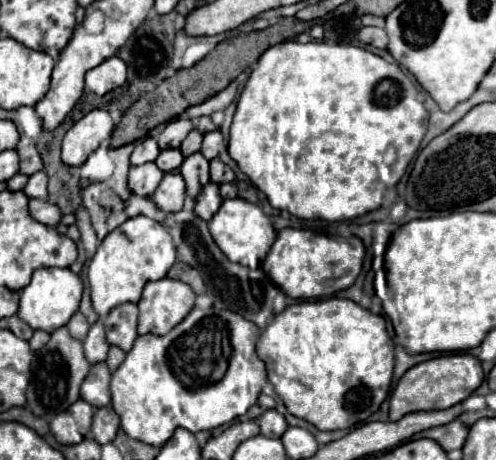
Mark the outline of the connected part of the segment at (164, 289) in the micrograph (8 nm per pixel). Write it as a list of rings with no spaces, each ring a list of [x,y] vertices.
[[[162,278],[156,282],[148,282],[138,302],[138,334],[162,336],[170,332],[190,312],[190,308],[194,306],[194,298],[196,296],[192,288],[180,280]]]

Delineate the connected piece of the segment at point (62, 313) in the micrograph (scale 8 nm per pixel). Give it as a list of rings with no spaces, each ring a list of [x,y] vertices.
[[[38,268],[32,274],[32,282],[20,290],[18,316],[32,330],[54,332],[56,328],[66,326],[68,320],[78,312],[82,290],[84,290],[84,284],[80,276],[74,274],[70,268]]]

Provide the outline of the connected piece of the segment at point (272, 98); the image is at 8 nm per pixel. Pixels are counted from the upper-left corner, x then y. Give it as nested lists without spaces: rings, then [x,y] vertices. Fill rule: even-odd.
[[[288,40],[288,42],[282,42],[282,44],[268,48],[260,56],[260,60],[254,64],[252,74],[250,74],[250,78],[248,78],[248,82],[240,94],[240,100],[238,100],[238,106],[234,112],[234,120],[230,126],[228,154],[238,164],[238,168],[252,180],[252,184],[260,192],[266,194],[272,208],[288,210],[290,214],[304,218],[304,220],[340,222],[340,220],[350,220],[350,218],[356,218],[356,216],[362,216],[366,212],[380,208],[386,188],[396,186],[398,180],[404,176],[408,164],[414,160],[414,156],[420,148],[420,142],[426,134],[426,126],[428,126],[428,112],[426,112],[424,104],[420,102],[414,84],[400,70],[398,64],[390,64],[390,62],[382,60],[380,56],[376,56],[364,48],[358,48],[358,46],[350,46],[350,44],[328,44],[328,42],[298,44],[294,40]],[[390,146],[396,150],[396,160],[392,164],[386,164],[384,156],[386,156],[386,150]]]

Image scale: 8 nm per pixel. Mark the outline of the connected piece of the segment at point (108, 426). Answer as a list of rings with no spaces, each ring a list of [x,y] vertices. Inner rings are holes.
[[[98,408],[94,414],[94,422],[92,422],[92,432],[90,436],[98,442],[98,444],[108,444],[116,438],[116,432],[120,428],[120,416],[110,408]]]

